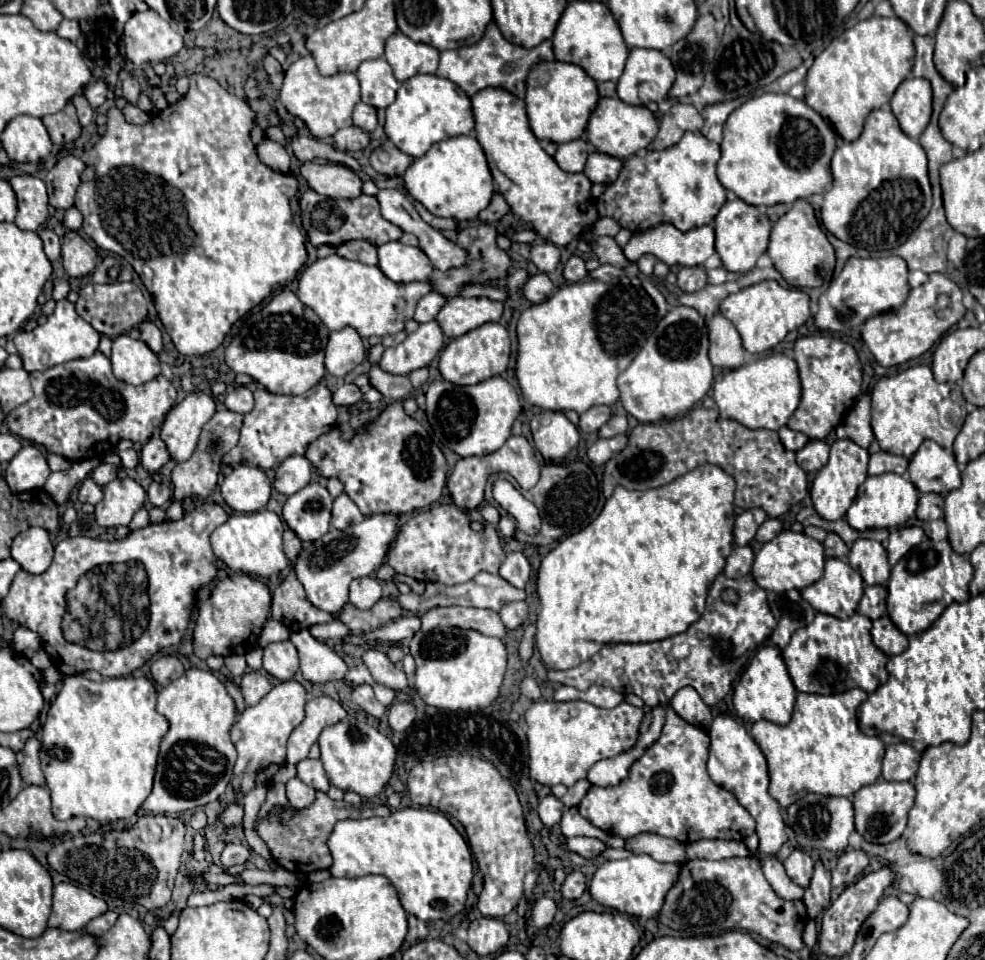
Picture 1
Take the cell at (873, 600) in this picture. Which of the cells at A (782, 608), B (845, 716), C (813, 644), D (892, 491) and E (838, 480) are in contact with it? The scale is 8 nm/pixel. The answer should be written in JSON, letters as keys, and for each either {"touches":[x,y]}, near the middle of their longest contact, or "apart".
{"A":"apart","B":"apart","C":{"touches":[865,615]},"D":"apart","E":"apart"}

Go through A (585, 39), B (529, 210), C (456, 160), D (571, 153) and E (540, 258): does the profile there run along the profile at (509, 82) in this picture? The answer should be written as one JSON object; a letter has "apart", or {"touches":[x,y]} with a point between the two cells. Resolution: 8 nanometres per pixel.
{"A":{"touches":[552,49]},"B":{"touches":[502,89]},"C":"apart","D":"apart","E":"apart"}

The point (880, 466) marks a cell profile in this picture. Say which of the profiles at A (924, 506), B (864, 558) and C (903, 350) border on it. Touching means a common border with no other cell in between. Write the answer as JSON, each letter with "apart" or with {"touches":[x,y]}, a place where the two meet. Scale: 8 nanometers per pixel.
{"A":"apart","B":"apart","C":"apart"}

